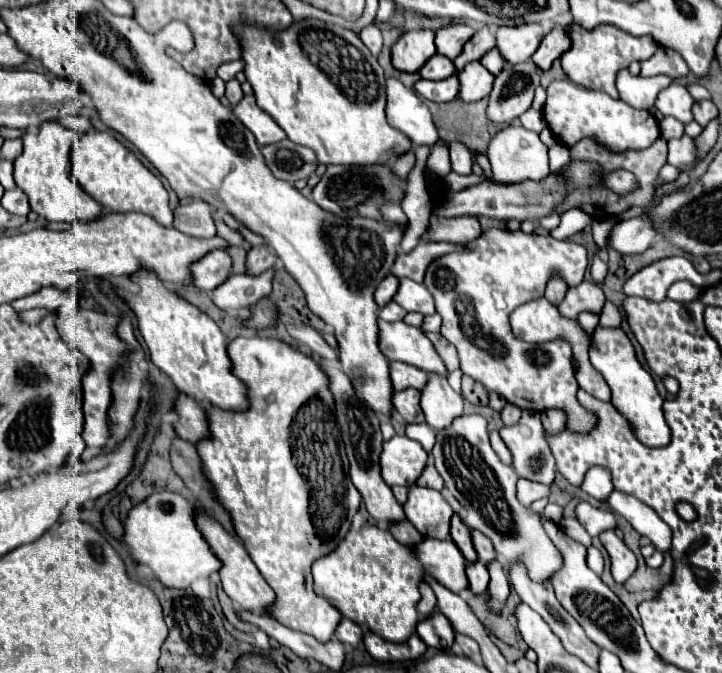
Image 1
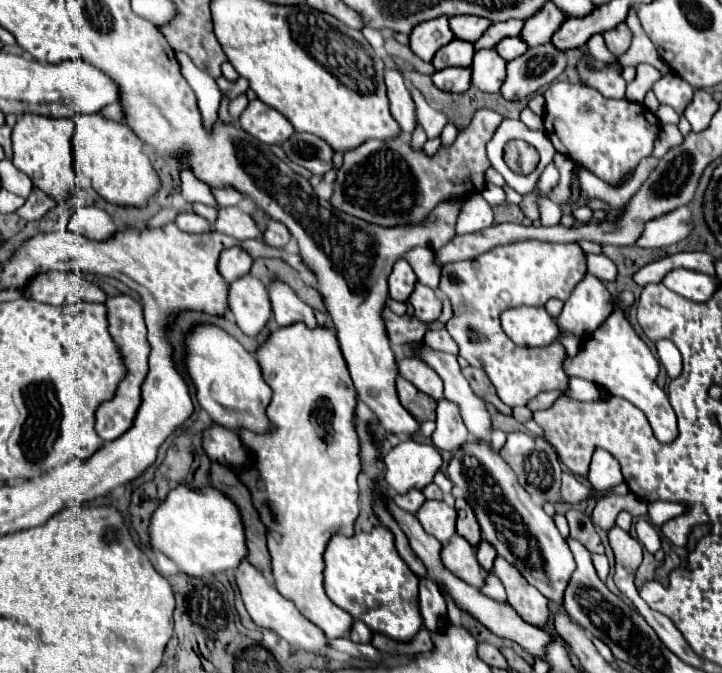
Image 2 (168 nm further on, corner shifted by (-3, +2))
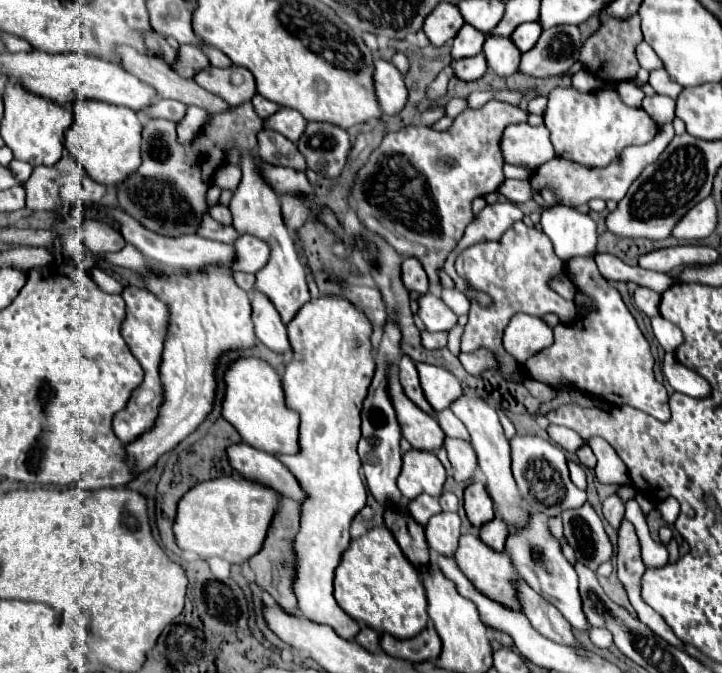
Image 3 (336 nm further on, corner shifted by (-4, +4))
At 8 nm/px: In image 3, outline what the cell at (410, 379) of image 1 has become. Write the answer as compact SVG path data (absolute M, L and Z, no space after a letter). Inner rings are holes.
M416 363L416 369L420 375L420 385L424 389L424 395L436 413L448 409L450 403L458 399L458 395L462 395L464 389L450 371L426 363Z

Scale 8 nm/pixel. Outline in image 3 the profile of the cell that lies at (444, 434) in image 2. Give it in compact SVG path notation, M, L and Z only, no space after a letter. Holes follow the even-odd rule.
M444 439L444 449L448 451L448 459L452 463L452 477L456 481L466 481L474 475L478 463L476 463L476 453L472 445L464 439Z

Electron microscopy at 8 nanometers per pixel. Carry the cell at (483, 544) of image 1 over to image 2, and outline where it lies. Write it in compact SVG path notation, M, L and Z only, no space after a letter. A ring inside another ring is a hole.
M497 557L493 565L493 573L501 579L507 591L509 605L517 611L517 615L523 621L537 627L545 627L551 621L547 597L543 597L533 585L529 585L513 565L509 565L503 557Z

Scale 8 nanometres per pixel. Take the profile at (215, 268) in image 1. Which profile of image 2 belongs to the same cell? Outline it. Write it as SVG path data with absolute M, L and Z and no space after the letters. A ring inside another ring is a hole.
M231 247L221 253L219 273L227 283L233 283L239 277L245 277L253 265L253 257L243 247Z

